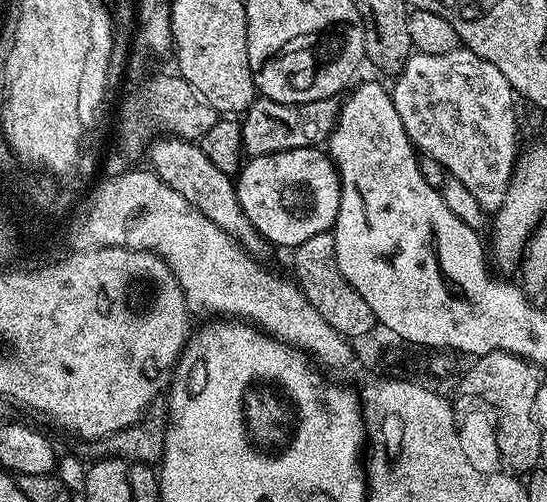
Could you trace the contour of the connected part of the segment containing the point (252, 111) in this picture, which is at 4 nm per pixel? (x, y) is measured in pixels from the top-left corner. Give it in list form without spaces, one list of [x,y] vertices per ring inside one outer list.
[[[255,97],[253,104],[240,118],[243,151],[250,158],[259,158],[265,154],[288,152],[292,148],[321,147],[338,123],[339,109],[340,102],[337,97],[296,104],[284,104],[273,102],[270,98]]]

